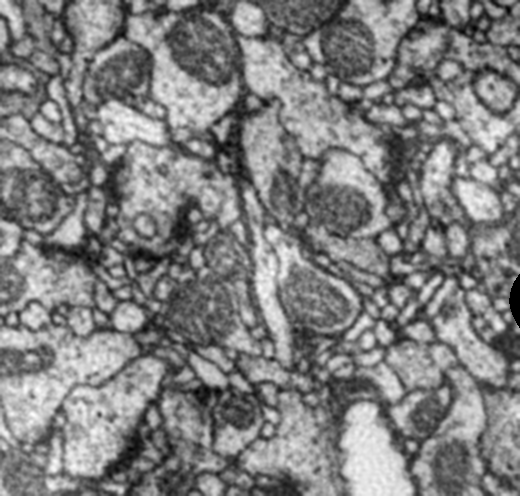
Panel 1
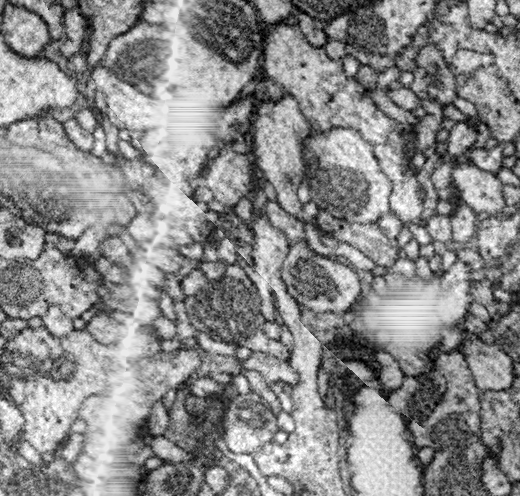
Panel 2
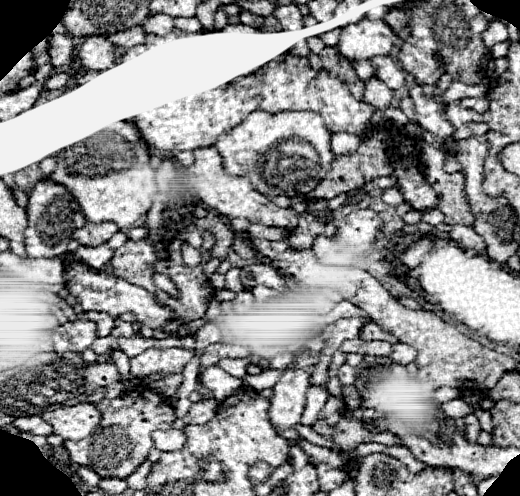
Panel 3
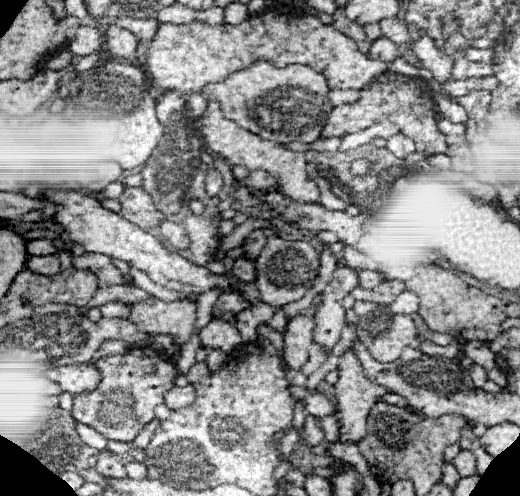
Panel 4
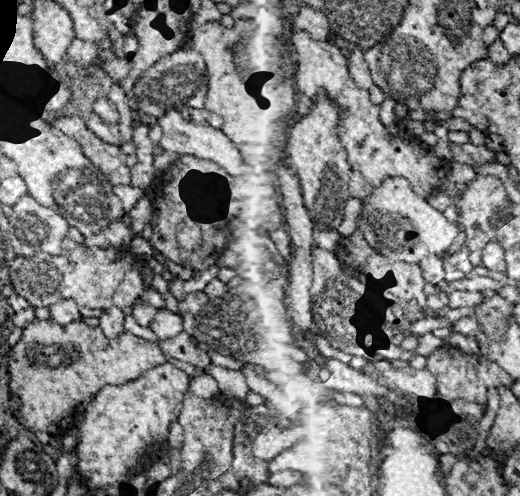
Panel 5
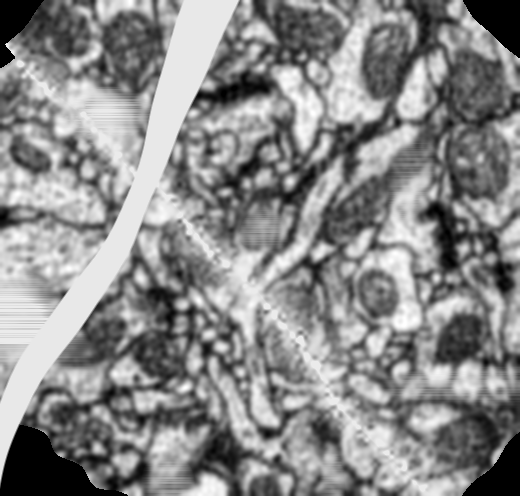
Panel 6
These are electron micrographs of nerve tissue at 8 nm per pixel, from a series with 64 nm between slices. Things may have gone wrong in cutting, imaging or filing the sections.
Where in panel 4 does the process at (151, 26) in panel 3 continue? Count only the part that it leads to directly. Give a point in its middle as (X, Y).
(177, 14)

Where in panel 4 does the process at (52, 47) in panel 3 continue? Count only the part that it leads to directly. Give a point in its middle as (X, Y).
(86, 40)

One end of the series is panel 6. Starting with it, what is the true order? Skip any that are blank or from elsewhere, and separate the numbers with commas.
6, 5, 1, 2, 3, 4

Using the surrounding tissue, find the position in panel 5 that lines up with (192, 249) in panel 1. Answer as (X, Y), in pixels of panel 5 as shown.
(236, 264)

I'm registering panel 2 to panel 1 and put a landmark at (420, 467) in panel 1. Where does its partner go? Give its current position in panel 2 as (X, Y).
(432, 481)

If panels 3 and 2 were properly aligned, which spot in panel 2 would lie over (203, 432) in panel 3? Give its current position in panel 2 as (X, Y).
(89, 345)

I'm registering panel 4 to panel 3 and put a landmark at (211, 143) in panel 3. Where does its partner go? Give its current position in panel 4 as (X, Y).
(214, 86)

